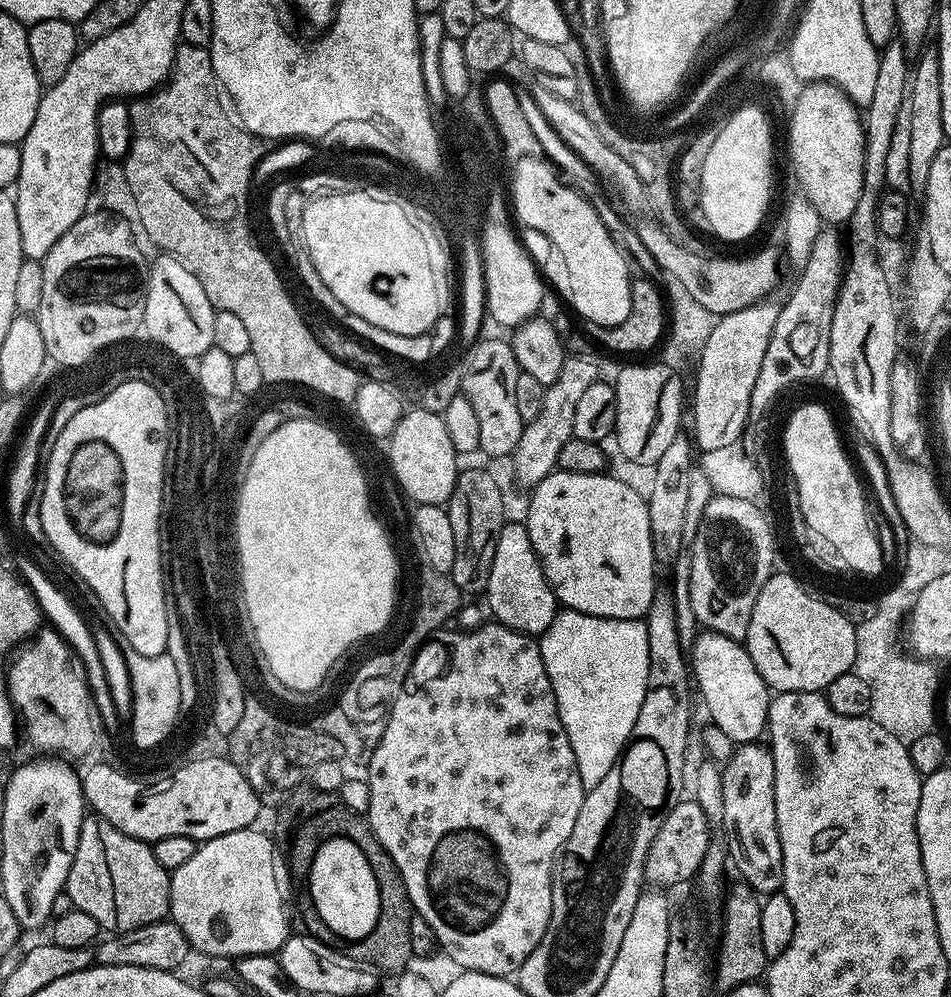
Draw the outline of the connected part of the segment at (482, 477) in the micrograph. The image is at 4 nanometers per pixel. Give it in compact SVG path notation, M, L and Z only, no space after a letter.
M468 468L456 477L454 494L446 505L450 526L454 531L454 566L449 575L464 596L485 593L489 586L490 569L498 536L506 523L504 492L500 484L484 468Z

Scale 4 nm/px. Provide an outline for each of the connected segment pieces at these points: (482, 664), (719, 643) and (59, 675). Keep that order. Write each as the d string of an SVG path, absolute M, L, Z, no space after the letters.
M491 623L472 628L469 632L436 632L434 640L437 640L443 651L441 668L416 682L409 678L402 686L398 701L400 736L395 736L392 730L382 734L379 751L373 754L366 765L366 779L370 786L366 824L388 851L387 858L393 859L400 871L415 915L426 918L430 930L434 930L437 945L442 952L444 948L445 954L457 964L457 969L508 978L519 973L522 962L532 953L534 946L542 942L542 934L546 934L552 913L554 865L564 850L566 838L570 838L574 830L574 821L578 819L578 810L582 810L586 789L578 774L574 750L570 750L570 738L566 738L566 730L558 714L556 695L542 662L539 643L533 637L516 632L505 624Z
M701 631L690 649L690 672L694 677L695 691L698 696L700 691L712 715L711 723L720 728L733 745L750 744L765 735L770 689L741 641L731 640L717 632Z
M41 627L35 636L15 649L8 666L8 696L12 699L23 735L24 732L28 735L29 742L40 751L37 753L47 754L52 758L67 758L72 762L76 762L79 756L86 755L96 744L98 713L88 684L87 670L67 641L55 628Z

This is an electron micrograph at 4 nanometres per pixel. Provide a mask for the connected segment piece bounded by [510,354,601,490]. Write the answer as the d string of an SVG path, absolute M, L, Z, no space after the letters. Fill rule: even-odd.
M565 355L562 362L562 371L554 383L547 385L542 400L542 414L534 418L534 422L524 425L522 438L518 442L516 451L510 457L512 472L520 484L525 484L528 490L550 475L557 467L556 459L566 446L566 442L573 437L574 410L578 410L578 402L582 394L586 394L586 386L594 386L601 379L600 368L596 365L595 355L578 356Z

